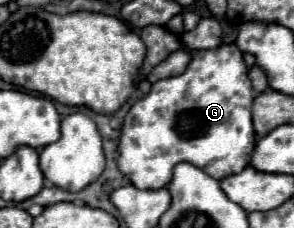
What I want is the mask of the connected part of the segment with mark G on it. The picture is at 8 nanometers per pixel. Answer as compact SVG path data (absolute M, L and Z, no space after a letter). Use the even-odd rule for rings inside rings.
M222 44L214 50L192 52L192 62L184 74L158 80L152 84L150 94L130 108L118 146L120 172L140 190L158 190L168 186L174 166L180 162L190 162L216 180L242 172L250 164L256 144L256 132L250 114L252 100L254 90L248 78L248 68L244 64L244 54L236 44Z

